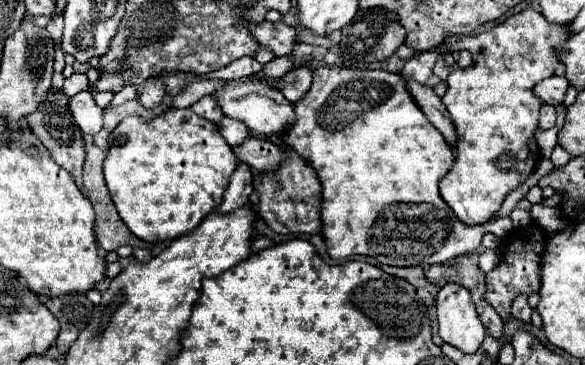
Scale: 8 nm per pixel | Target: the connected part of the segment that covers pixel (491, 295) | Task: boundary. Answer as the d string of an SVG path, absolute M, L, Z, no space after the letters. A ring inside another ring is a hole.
M531 225L527 229L513 229L503 245L501 245L501 261L499 265L489 271L485 275L485 285L487 285L487 293L485 299L489 301L489 305L503 317L507 319L511 315L511 301L519 295L531 295L539 289L539 261L541 261L541 253L545 247L545 235L543 229L537 225Z

